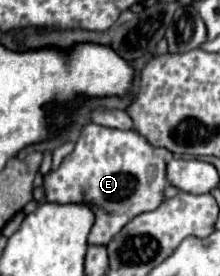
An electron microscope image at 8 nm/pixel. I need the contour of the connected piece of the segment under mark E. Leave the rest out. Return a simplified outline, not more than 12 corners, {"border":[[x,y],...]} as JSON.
{"border":[[96,123],[44,177],[106,245],[164,201],[166,149]]}

